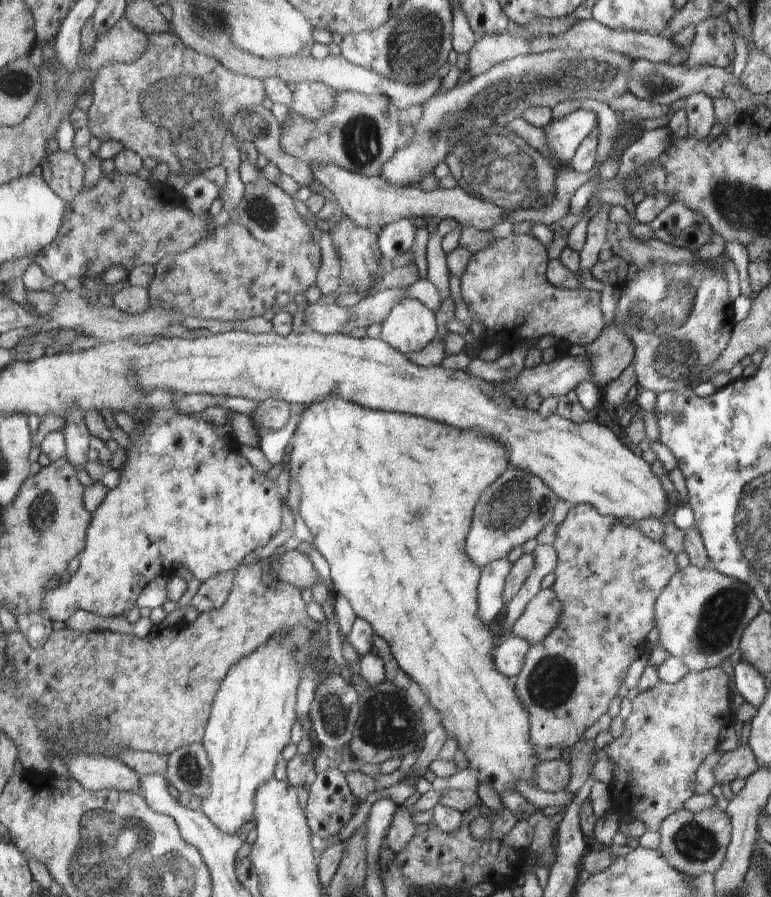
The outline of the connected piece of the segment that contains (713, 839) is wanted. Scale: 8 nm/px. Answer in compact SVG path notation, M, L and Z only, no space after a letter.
M716 806L699 812L680 809L663 820L663 826L658 832L660 833L658 849L674 868L686 873L690 878L708 873L714 875L722 866L727 848L730 846L731 817Z

